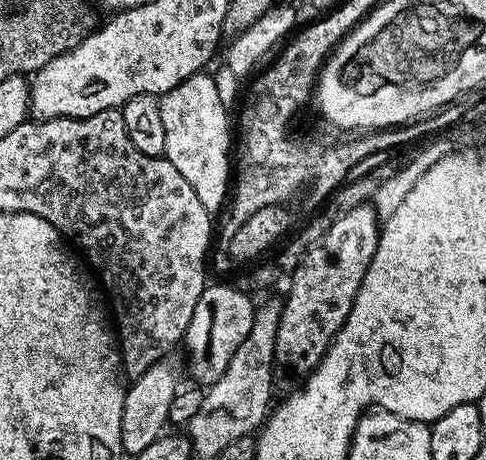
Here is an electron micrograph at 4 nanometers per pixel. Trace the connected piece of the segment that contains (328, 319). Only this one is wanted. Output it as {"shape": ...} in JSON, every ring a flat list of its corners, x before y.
{"shape":[[365,204,352,208,346,216,336,220,329,228,327,234,311,248,300,260,298,266,289,279,290,291,282,302,282,315,280,324,276,328,274,341,274,361,279,367,291,370,294,374,305,376,315,370,320,364,326,350,332,344,336,332,348,320,352,312,352,304,358,295,360,284,368,272,368,264,378,247,380,233,380,215,373,205]]}

